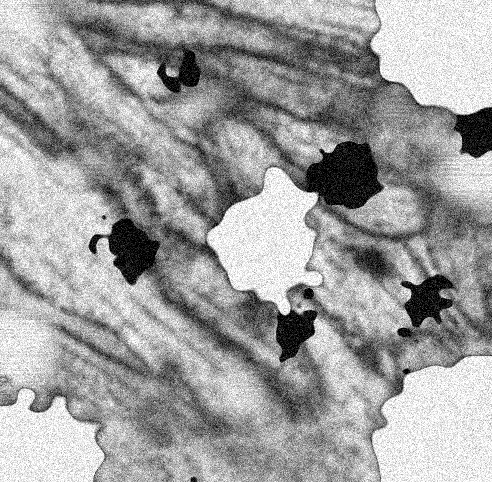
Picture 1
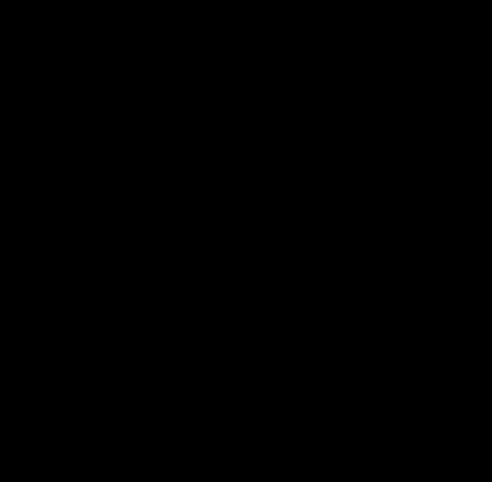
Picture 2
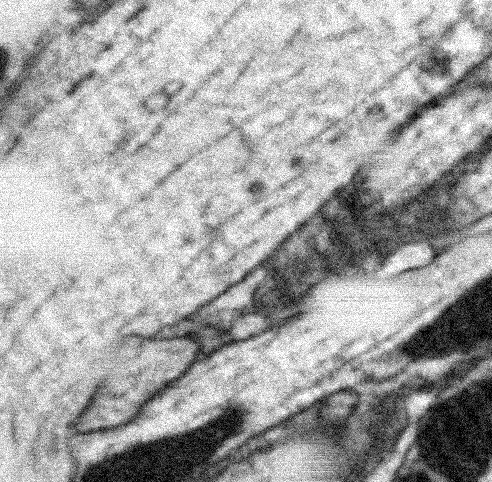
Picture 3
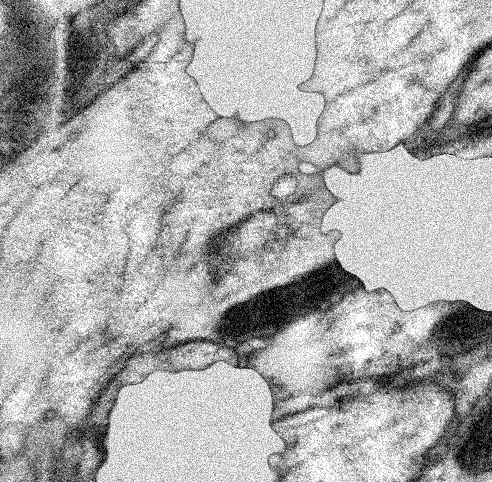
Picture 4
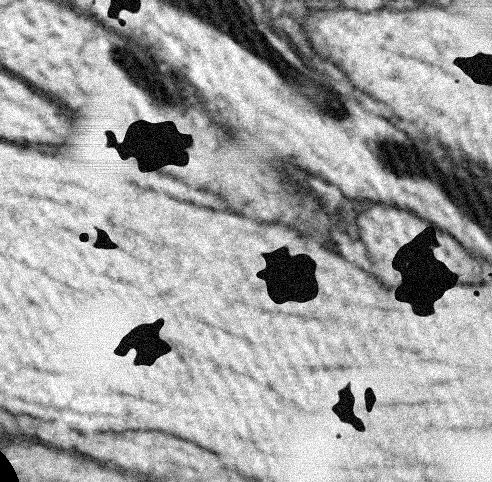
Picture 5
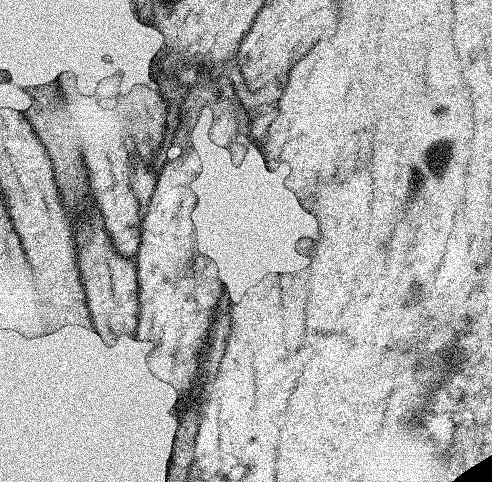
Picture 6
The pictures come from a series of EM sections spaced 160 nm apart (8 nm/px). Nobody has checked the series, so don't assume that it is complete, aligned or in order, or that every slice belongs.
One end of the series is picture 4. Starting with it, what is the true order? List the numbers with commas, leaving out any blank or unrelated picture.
4, 5, 3, 6, 1

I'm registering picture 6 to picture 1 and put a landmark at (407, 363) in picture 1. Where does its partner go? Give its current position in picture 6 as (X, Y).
(287, 53)

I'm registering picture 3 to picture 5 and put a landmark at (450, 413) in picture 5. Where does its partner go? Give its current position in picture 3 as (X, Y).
(0, 333)

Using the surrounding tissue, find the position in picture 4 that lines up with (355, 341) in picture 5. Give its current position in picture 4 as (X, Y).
(114, 286)

